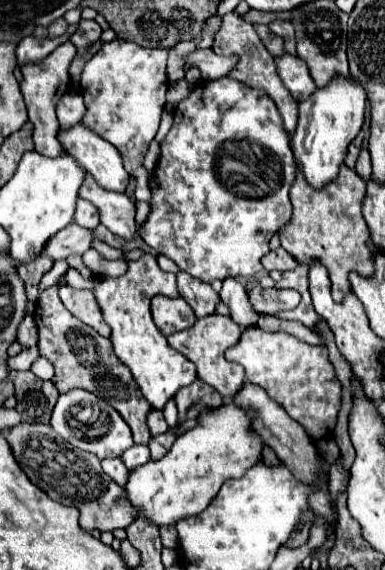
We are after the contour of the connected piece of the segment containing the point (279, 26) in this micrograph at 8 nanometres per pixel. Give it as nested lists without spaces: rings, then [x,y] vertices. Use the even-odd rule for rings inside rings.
[[[275,19],[269,23],[269,29],[279,35],[283,39],[283,45],[285,45],[285,51],[295,55],[295,31],[293,31],[293,25],[289,21],[281,21],[281,19]]]

